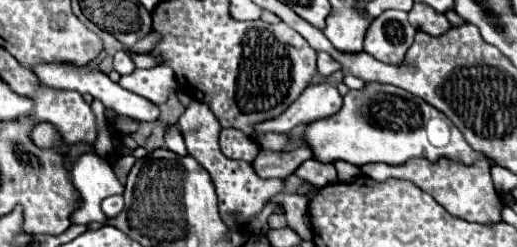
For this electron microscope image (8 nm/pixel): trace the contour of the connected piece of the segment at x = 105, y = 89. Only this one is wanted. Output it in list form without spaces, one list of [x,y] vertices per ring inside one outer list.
[[[44,63],[44,65],[32,67],[32,71],[38,75],[40,83],[44,83],[48,87],[54,87],[54,89],[72,89],[72,91],[78,91],[82,95],[90,93],[94,99],[100,99],[106,109],[114,109],[116,115],[132,117],[132,119],[138,119],[138,121],[156,121],[160,117],[158,106],[152,103],[152,101],[148,101],[148,99],[144,99],[144,97],[140,97],[140,95],[120,87],[118,83],[110,81],[100,71],[90,71],[90,67],[76,67],[76,65],[68,65],[68,63],[64,63],[64,65],[62,63],[60,65],[58,63],[52,63],[52,65]]]

